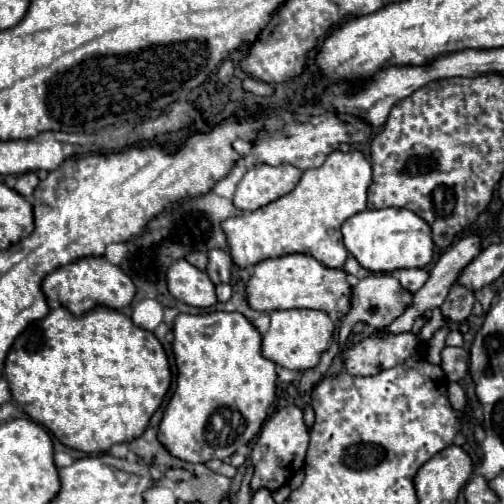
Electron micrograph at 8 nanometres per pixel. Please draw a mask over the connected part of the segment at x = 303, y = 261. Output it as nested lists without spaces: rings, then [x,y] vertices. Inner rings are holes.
[[[286,254],[280,258],[268,258],[262,260],[254,266],[252,276],[246,282],[246,300],[250,304],[250,308],[258,310],[258,312],[272,312],[272,310],[288,310],[288,308],[314,308],[314,310],[322,310],[322,312],[338,312],[340,316],[344,316],[350,308],[350,284],[346,282],[346,272],[338,270],[338,268],[328,268],[324,264],[320,264],[314,256],[308,254]]]

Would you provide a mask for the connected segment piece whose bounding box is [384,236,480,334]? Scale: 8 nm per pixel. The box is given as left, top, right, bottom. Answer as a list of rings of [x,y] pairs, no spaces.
[[[466,236],[466,238],[460,238],[456,244],[452,244],[442,256],[440,256],[440,260],[434,264],[434,268],[430,270],[430,276],[428,276],[428,280],[426,280],[426,284],[414,294],[414,300],[412,300],[412,306],[410,308],[406,308],[406,312],[400,316],[400,318],[396,318],[388,328],[384,328],[386,332],[390,332],[390,334],[400,334],[400,332],[410,332],[410,328],[412,328],[412,324],[414,324],[414,320],[416,320],[416,316],[420,316],[420,314],[424,314],[426,310],[432,310],[432,308],[438,308],[438,306],[442,306],[442,302],[446,300],[446,296],[448,296],[448,290],[450,290],[450,286],[458,280],[458,276],[460,276],[460,272],[476,258],[480,254],[480,238],[478,236]]]

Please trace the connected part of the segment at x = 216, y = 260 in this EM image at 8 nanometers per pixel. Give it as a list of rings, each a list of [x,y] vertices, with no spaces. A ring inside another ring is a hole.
[[[210,250],[208,252],[208,266],[206,266],[206,274],[214,284],[222,284],[222,282],[230,282],[230,266],[232,266],[232,258],[228,252],[224,250]]]

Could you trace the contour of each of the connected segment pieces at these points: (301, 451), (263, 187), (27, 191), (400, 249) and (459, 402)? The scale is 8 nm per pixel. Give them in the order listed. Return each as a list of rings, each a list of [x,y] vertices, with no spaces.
[[[286,406],[278,410],[264,426],[260,432],[260,442],[254,444],[250,460],[254,466],[254,476],[250,482],[250,492],[256,492],[260,488],[266,488],[270,492],[282,488],[288,484],[292,476],[296,476],[302,466],[304,466],[304,456],[308,448],[308,428],[302,420],[302,410],[298,406]]]
[[[290,164],[250,168],[236,186],[234,206],[240,210],[258,210],[288,192],[292,192],[302,176],[302,170]]]
[[[26,172],[26,174],[22,174],[22,176],[18,176],[18,182],[16,182],[16,192],[20,192],[24,198],[32,198],[32,192],[34,192],[34,188],[38,186],[38,176],[36,176],[36,172]]]
[[[406,208],[364,210],[342,224],[346,250],[370,272],[394,272],[400,268],[424,268],[432,262],[434,242],[430,226]]]
[[[452,382],[448,386],[448,394],[450,394],[450,402],[456,410],[462,410],[466,406],[466,392],[462,390],[462,386],[458,382]]]

